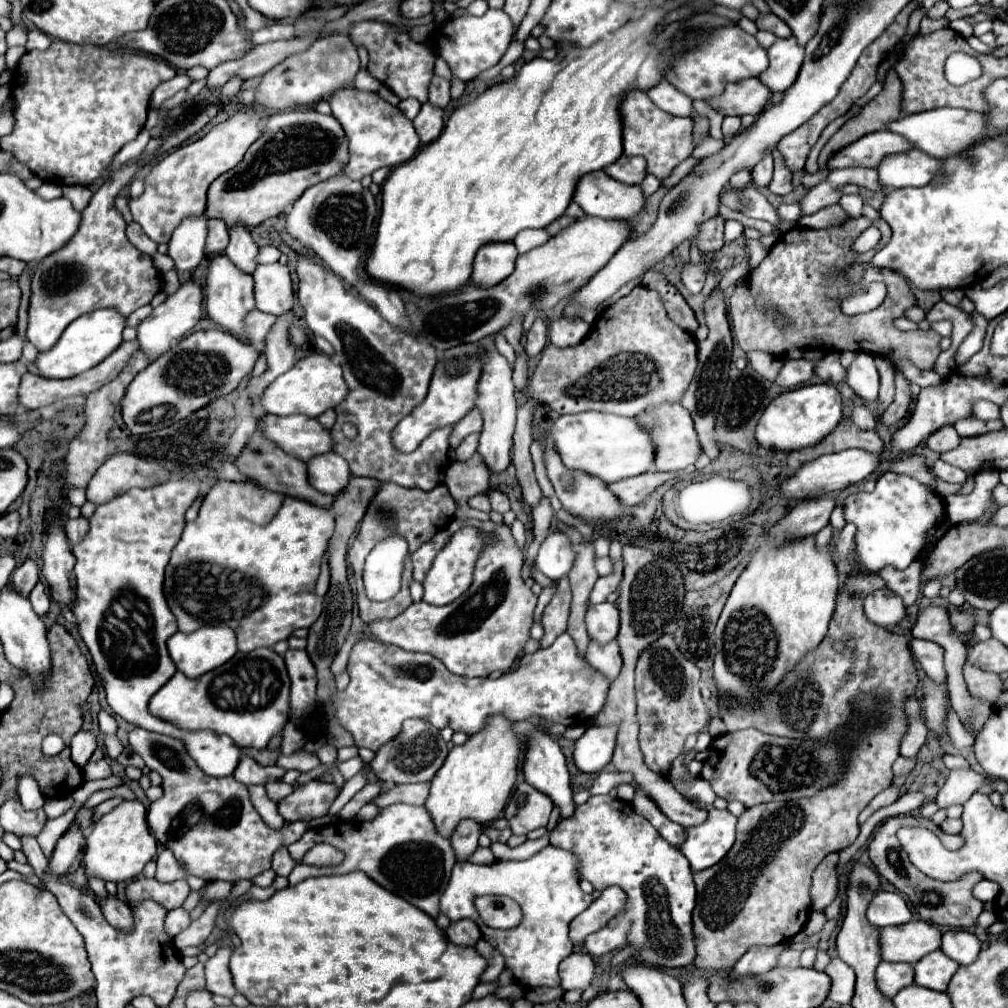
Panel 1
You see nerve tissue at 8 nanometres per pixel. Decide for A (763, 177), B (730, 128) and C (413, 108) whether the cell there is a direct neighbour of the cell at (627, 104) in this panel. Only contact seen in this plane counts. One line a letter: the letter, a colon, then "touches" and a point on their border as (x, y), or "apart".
A: apart
B: apart
C: apart

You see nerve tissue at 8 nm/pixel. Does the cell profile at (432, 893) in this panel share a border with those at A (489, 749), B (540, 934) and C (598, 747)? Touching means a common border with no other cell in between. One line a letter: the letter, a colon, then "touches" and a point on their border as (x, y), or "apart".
A: touches (434, 824)
B: touches (445, 888)
C: apart

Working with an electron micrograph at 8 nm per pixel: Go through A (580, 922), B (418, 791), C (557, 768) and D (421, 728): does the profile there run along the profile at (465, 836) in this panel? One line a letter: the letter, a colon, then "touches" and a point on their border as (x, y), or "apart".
A: apart
B: apart
C: apart
D: apart

